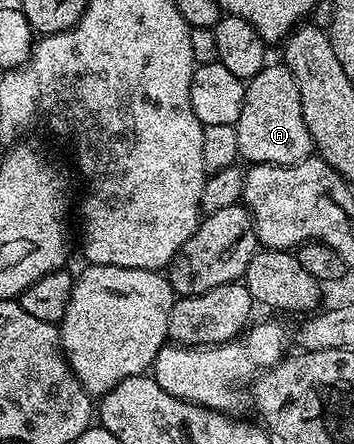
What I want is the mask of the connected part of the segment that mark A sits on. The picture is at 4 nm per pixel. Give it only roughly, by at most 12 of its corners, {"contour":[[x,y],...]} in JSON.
{"contour":[[265,63],[236,119],[249,165],[314,149],[294,74]]}

